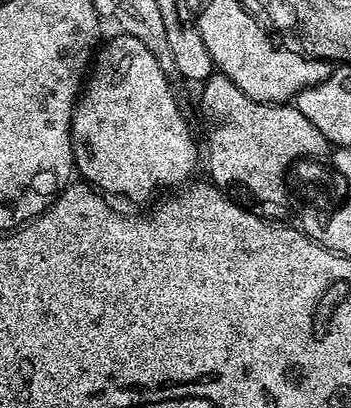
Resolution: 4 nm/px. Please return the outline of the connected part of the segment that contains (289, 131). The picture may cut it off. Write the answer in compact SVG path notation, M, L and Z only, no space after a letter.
M215 73L202 84L203 96L199 99L199 107L203 110L203 123L207 126L207 147L205 143L205 167L211 170L209 175L210 182L214 183L220 191L231 196L232 199L243 204L244 207L255 212L256 215L262 215L272 221L279 215L283 215L283 203L279 203L279 171L283 171L283 163L287 163L287 159L291 159L291 155L307 155L310 159L323 159L326 151L329 150L327 139L321 133L321 129L317 129L317 125L313 125L313 121L309 121L309 117L305 117L305 113L301 113L294 105L287 103L258 103L249 97L245 97L245 93L241 93L241 89L237 89L237 85L233 85L233 81L229 81L229 77Z

